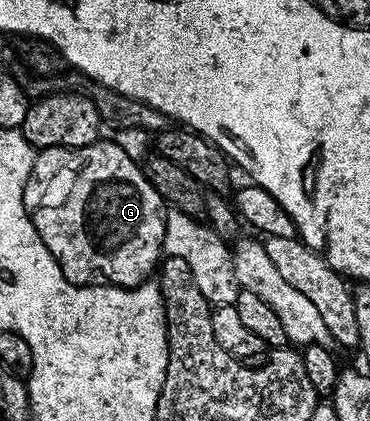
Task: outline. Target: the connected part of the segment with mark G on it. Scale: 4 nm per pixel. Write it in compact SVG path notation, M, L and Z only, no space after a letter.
M107 139L77 149L59 145L39 150L24 188L24 206L42 243L46 243L50 255L62 267L62 275L75 285L107 283L133 289L153 276L161 260L166 220L164 200L154 191L138 161L122 146Z

